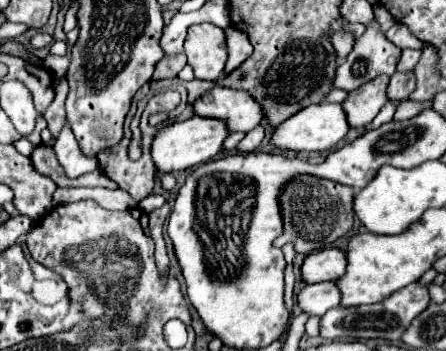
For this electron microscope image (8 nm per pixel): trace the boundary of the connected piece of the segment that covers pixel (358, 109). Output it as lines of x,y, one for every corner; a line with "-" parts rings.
380,75
374,81
364,83
362,87
354,89
348,95
348,99
342,103
342,107
344,107
350,127
368,125
378,115
378,111
388,103
388,97
386,97
388,81
390,81
390,77

